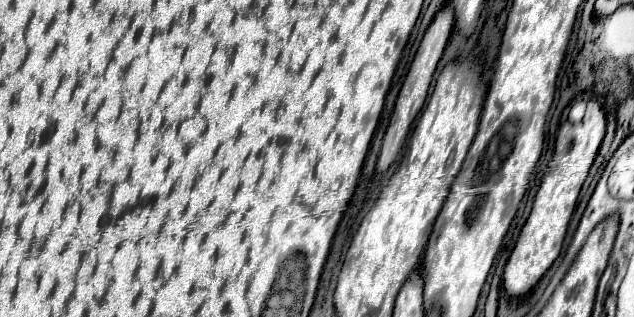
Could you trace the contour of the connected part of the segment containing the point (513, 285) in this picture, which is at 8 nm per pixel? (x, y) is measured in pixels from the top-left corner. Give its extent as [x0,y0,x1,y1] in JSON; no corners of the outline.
[503,98,605,296]

